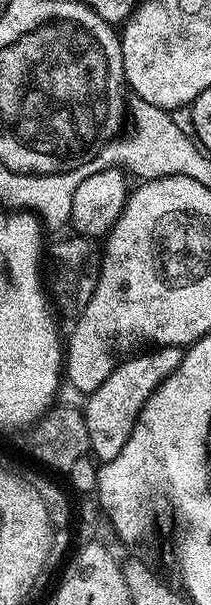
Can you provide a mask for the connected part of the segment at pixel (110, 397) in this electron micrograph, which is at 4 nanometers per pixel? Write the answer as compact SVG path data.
M153 346L122 360L120 366L109 375L107 382L99 390L88 393L86 404L83 404L87 434L92 455L104 462L115 458L127 442L139 414L151 394L181 365L182 349L171 346Z

